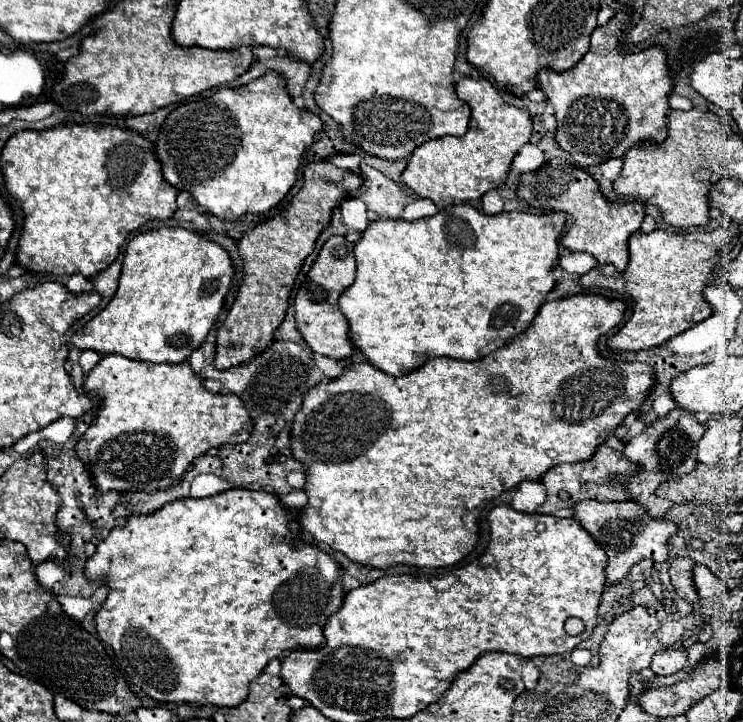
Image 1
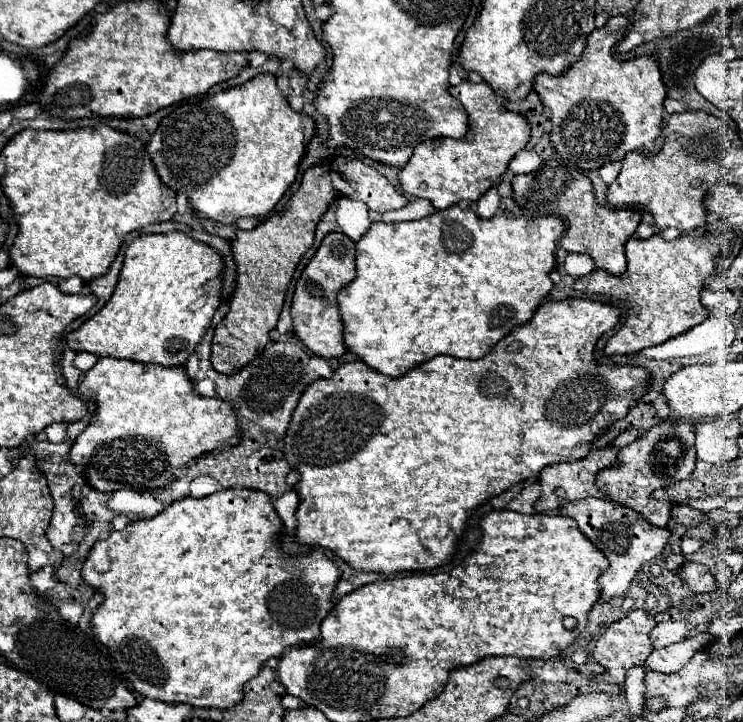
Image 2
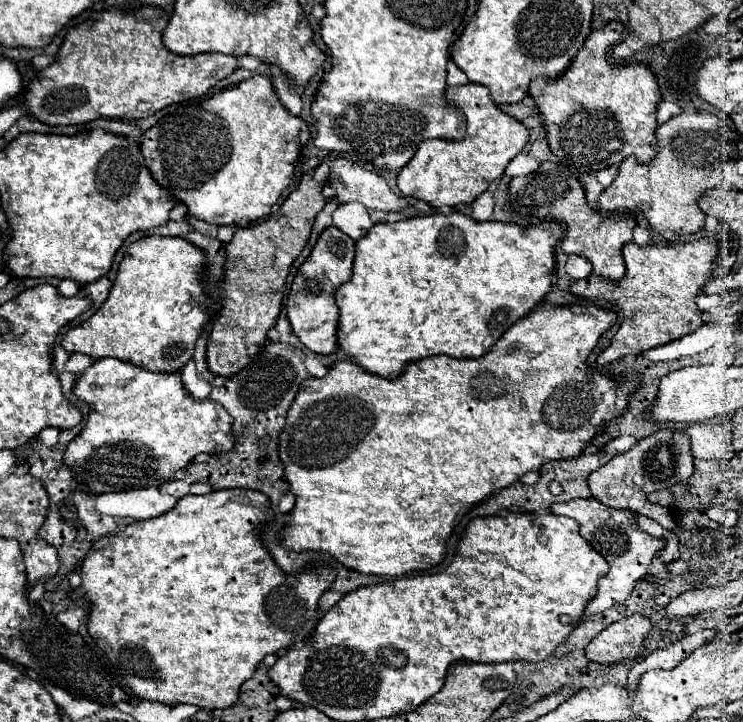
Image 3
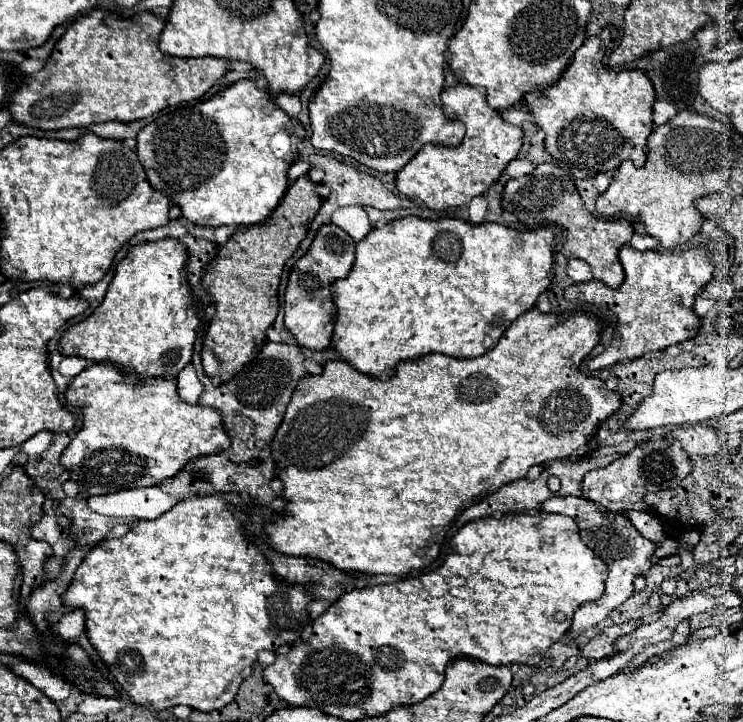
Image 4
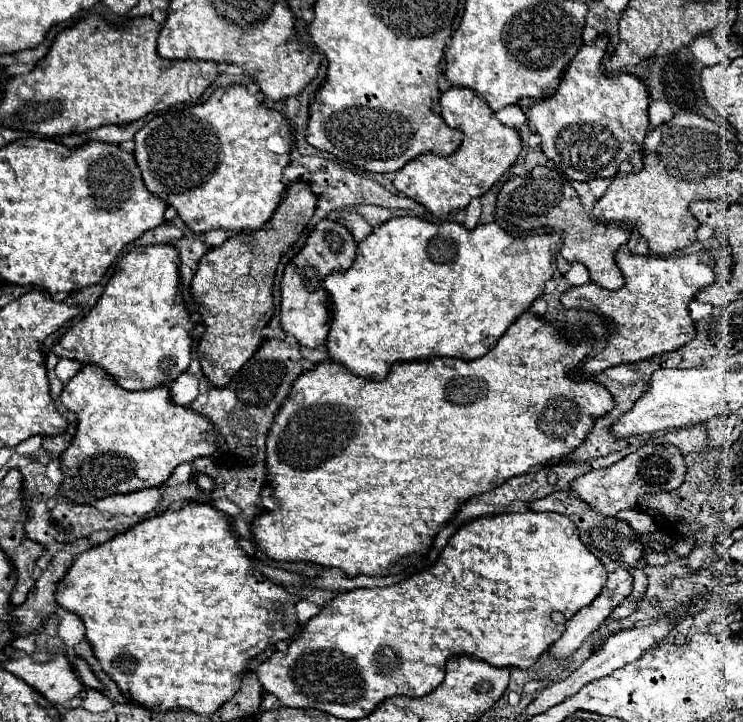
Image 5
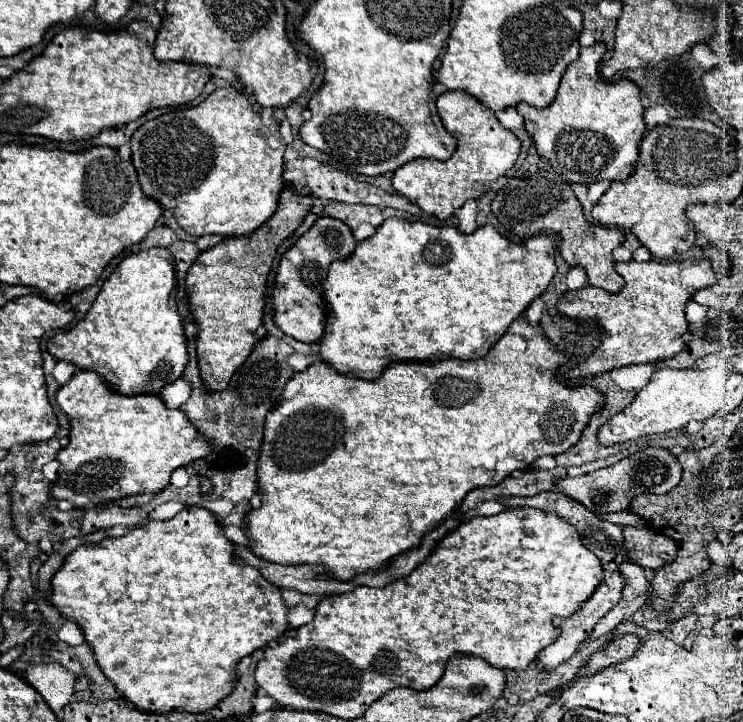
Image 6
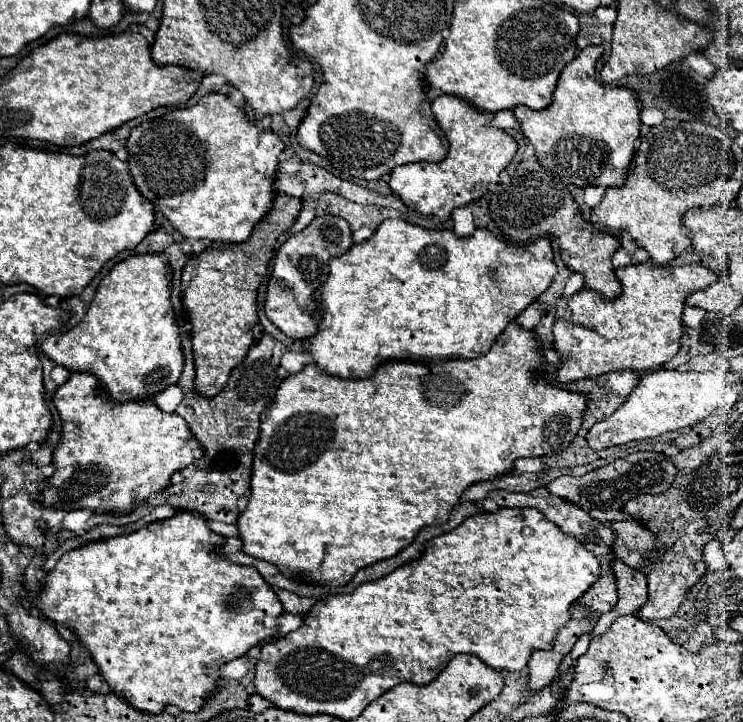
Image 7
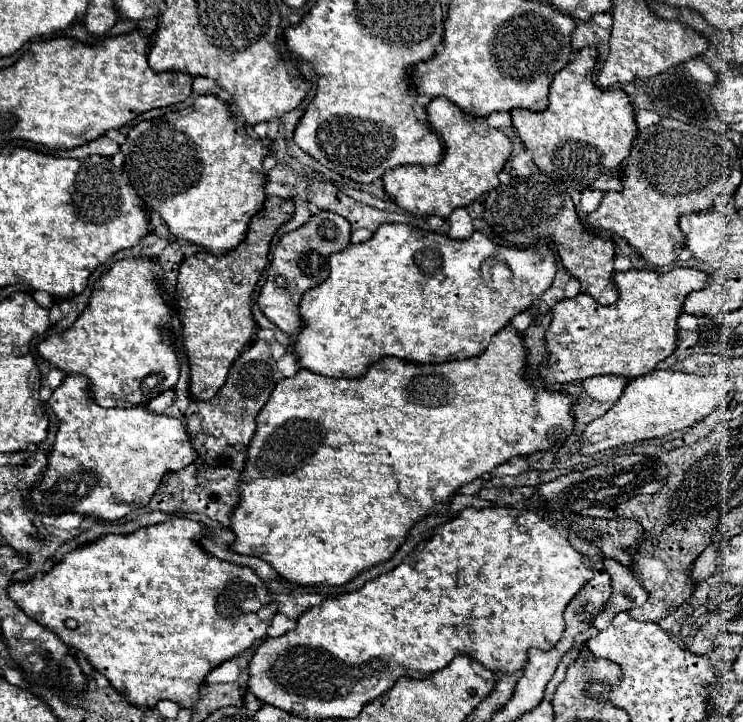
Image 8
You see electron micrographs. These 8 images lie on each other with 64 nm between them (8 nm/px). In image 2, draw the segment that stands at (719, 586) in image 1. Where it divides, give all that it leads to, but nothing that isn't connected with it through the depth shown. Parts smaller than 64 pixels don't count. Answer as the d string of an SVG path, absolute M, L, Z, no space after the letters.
M688 562L680 568L680 580L694 592L694 594L710 594L718 590L718 584L714 580L714 576L710 574L710 570L702 564L696 562Z

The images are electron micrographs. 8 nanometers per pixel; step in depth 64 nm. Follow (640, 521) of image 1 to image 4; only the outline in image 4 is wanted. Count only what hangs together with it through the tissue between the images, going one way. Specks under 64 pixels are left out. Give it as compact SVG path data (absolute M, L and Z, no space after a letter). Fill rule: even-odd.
M554 496L554 498L550 498L542 504L542 510L544 512L554 512L554 514L566 514L566 516L574 518L580 526L580 536L584 538L584 544L590 546L608 564L608 570L610 570L610 574L604 582L604 586L606 586L604 594L598 600L590 600L582 608L576 610L574 620L572 620L572 628L570 628L568 636L564 638L566 642L570 642L578 634L582 634L586 628L592 628L592 626L600 624L616 606L620 606L622 602L628 600L628 596L632 596L632 592L634 592L632 582L634 582L636 576L642 576L650 570L652 554L658 548L658 544L644 538L624 514L620 514L620 512L610 512L608 514L608 510L604 510L600 504L596 504L588 498ZM608 518L610 518L610 524L608 524Z

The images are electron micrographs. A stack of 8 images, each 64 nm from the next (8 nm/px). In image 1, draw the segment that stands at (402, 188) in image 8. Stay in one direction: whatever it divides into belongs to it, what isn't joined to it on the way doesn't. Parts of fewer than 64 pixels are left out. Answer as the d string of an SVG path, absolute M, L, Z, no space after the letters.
M464 76L456 84L456 92L472 108L468 132L462 138L444 136L424 142L416 152L412 152L402 174L402 182L416 196L430 198L438 208L446 208L456 202L472 202L494 188L502 188L506 184L512 158L532 134L530 112L504 102L500 92L490 86L488 78Z

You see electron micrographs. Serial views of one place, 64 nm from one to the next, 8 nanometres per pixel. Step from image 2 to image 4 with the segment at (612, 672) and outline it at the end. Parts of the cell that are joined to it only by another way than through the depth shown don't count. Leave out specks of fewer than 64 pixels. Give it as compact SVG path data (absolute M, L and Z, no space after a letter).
M630 620L624 624L614 624L610 628L604 628L600 634L596 634L588 644L582 648L582 654L589 660L608 658L616 652L614 644L620 636L626 636L634 632L638 626L642 626L642 620Z

